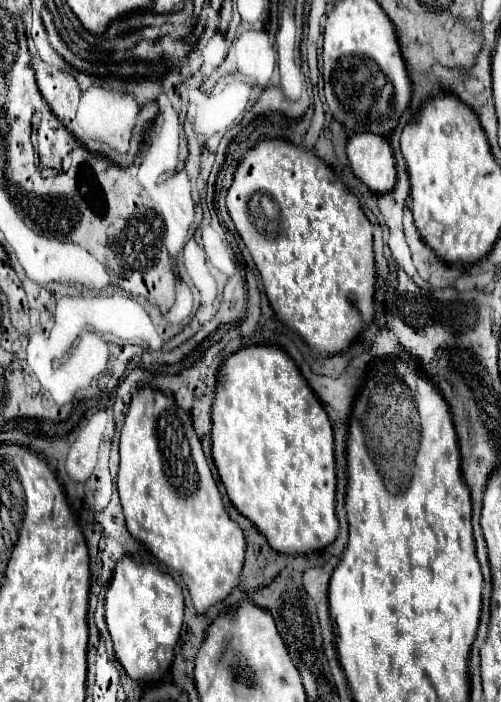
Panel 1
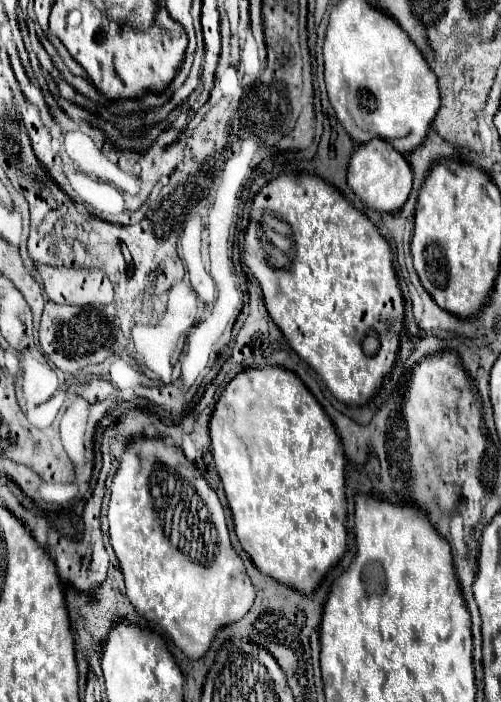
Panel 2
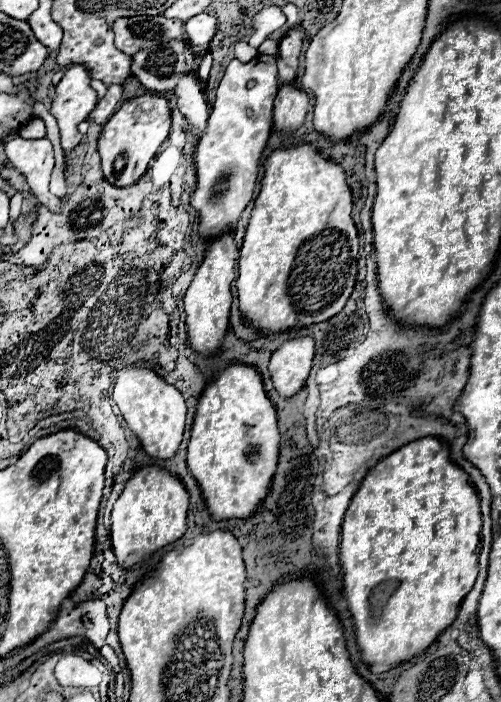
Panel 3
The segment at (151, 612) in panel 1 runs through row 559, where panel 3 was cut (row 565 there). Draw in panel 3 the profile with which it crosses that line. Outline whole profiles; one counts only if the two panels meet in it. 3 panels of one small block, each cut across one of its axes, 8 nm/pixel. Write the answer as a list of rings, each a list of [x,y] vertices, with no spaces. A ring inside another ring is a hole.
[[[146,466],[134,472],[112,508],[110,536],[118,564],[122,568],[130,568],[142,560],[148,560],[158,548],[182,538],[186,532],[188,500],[190,496],[184,484],[168,470]]]

